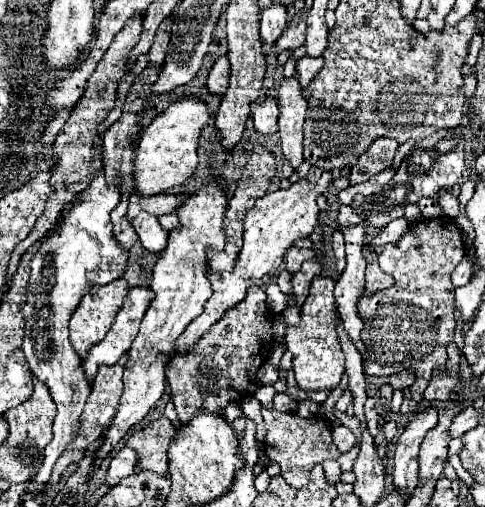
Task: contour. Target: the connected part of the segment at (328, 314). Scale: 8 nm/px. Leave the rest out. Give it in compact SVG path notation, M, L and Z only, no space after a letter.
M315 277L311 285L311 293L301 307L301 321L295 327L287 327L285 345L293 353L293 371L301 389L317 391L317 389L335 389L345 371L343 367L343 351L337 337L337 305L333 297L335 281L331 277Z

